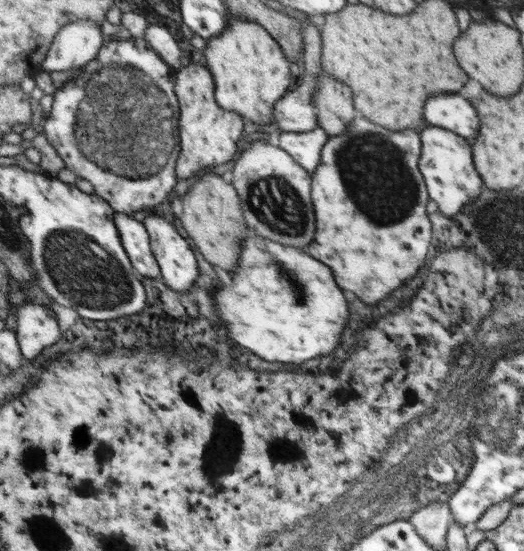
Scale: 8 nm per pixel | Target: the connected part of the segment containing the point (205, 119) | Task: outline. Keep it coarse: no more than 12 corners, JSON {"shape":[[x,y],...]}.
{"shape":[[176,71],[180,178],[236,152],[239,114],[216,104],[210,72]]}

